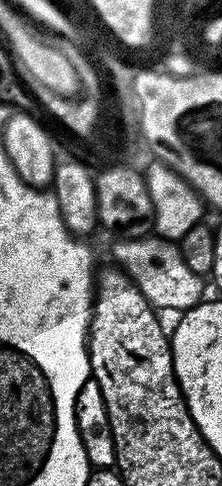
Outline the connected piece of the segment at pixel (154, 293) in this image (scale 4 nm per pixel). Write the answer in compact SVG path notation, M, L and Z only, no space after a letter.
M151 235L132 236L129 240L118 241L112 248L112 256L117 260L113 261L157 310L163 308L187 310L201 303L205 295L203 294L205 281L198 274L194 274L190 266L186 266L183 251L175 243L166 243L163 236Z

